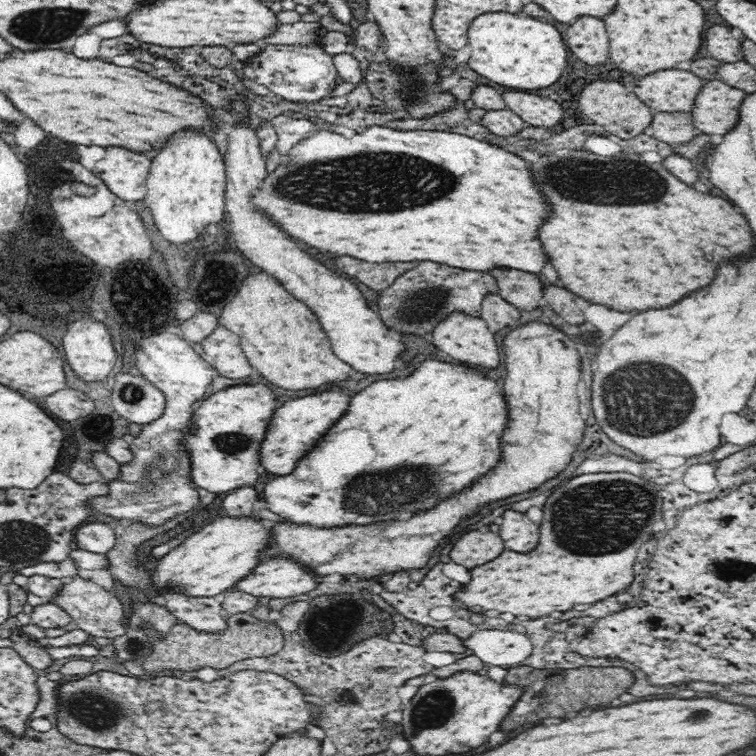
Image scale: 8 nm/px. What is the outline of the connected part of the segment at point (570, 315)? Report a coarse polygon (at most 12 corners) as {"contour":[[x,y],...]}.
{"contour":[[543,287],[549,304],[568,324],[585,322],[590,306],[566,287]]}

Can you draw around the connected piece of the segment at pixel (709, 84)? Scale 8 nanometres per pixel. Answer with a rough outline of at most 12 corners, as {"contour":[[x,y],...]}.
{"contour":[[705,81],[691,110],[701,133],[736,126],[746,91]]}

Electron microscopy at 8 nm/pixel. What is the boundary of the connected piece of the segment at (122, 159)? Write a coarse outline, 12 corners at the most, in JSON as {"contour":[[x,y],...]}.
{"contour":[[108,146],[94,172],[125,202],[147,194],[146,154]]}

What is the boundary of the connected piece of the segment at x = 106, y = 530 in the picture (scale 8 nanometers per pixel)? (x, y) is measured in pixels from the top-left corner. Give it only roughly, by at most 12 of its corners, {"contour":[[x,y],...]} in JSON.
{"contour":[[83,523],[74,547],[106,554],[115,530],[106,523]]}

